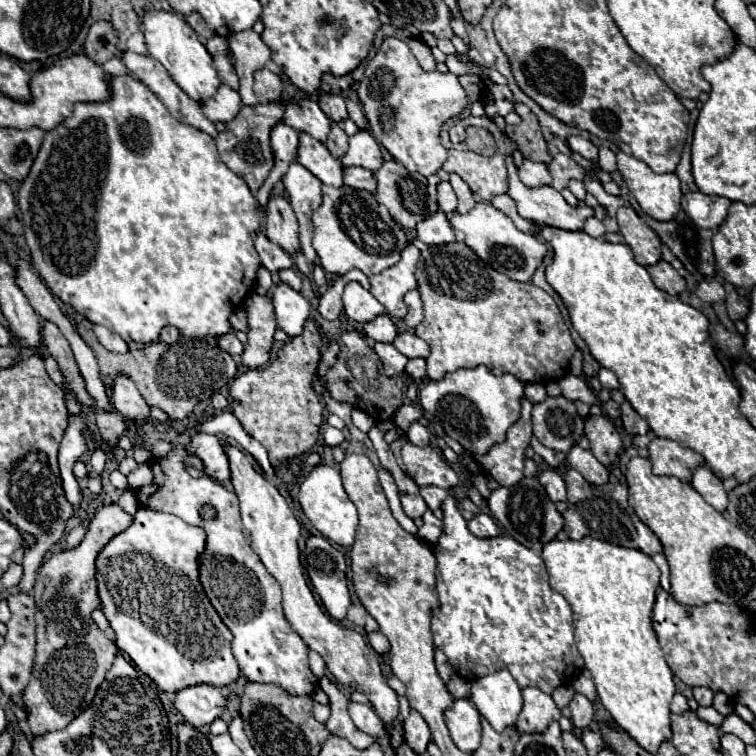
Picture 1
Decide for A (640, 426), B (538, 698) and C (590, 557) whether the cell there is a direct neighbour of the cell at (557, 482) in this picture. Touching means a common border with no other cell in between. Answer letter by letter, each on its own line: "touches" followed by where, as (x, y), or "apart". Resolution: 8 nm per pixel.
A: apart
B: apart
C: apart

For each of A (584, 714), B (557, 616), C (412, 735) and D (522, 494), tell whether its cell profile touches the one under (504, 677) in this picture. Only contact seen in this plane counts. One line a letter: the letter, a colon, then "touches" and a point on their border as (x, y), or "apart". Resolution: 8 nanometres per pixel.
A: apart
B: touches (499, 670)
C: apart
D: apart

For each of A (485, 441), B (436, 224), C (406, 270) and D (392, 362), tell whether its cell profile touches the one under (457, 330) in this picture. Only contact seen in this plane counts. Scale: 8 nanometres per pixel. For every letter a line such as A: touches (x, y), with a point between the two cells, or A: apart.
A: touches (475, 367)
B: touches (443, 244)
C: touches (415, 269)
D: apart

